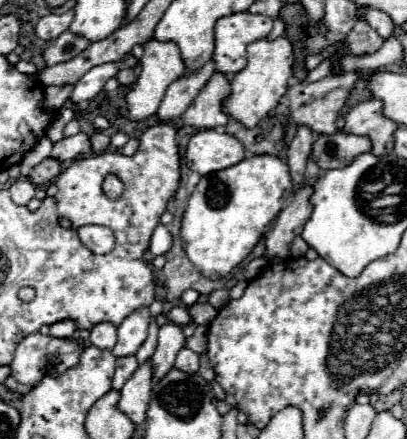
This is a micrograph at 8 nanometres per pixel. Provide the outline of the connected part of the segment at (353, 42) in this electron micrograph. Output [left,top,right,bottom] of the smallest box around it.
[346,20,384,56]

